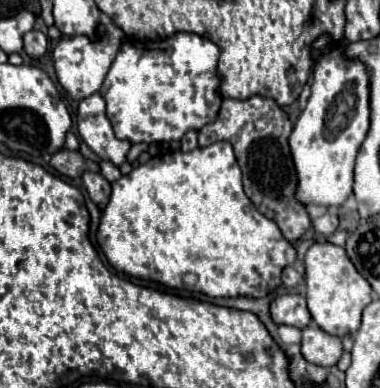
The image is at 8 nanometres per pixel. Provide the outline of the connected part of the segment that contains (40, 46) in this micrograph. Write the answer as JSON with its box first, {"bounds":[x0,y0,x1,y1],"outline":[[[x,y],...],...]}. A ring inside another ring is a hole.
{"bounds":[24,31,48,57],"outline":[[[28,31],[24,35],[24,51],[30,55],[30,57],[42,57],[48,49],[48,39],[42,31]]]}

